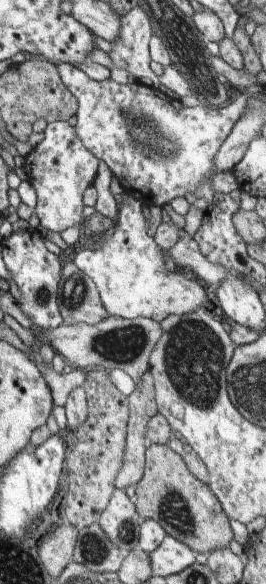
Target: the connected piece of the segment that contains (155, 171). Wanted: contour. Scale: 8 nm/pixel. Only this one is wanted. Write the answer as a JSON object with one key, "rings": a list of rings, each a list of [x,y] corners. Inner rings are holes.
{"rings":[[[60,63],[57,68],[60,77],[77,98],[75,133],[99,161],[108,165],[112,175],[131,198],[148,207],[163,207],[177,197],[185,197],[187,193],[195,195],[201,183],[209,183],[213,193],[231,194],[231,191],[239,189],[233,171],[215,171],[213,161],[223,141],[247,109],[248,96],[245,93],[237,94],[233,100],[219,107],[199,105],[188,108],[180,100],[173,100],[159,89],[140,81],[121,85],[111,78],[104,81],[91,79],[72,64]]]}

